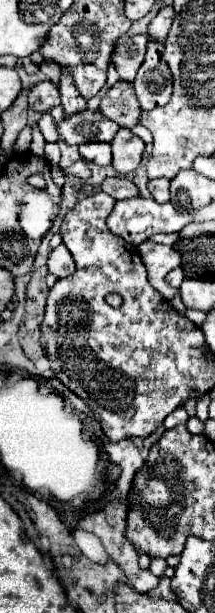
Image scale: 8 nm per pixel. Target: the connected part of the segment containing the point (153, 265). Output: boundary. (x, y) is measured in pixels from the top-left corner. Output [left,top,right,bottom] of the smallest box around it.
[138,241,180,299]

